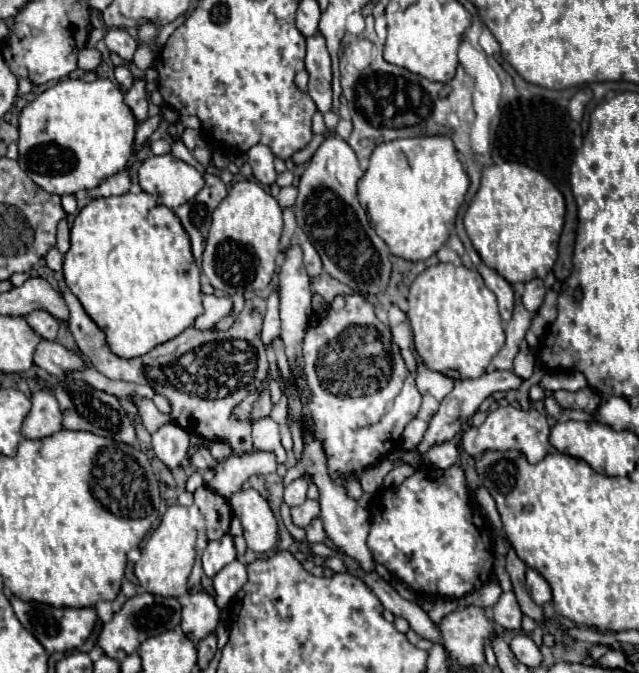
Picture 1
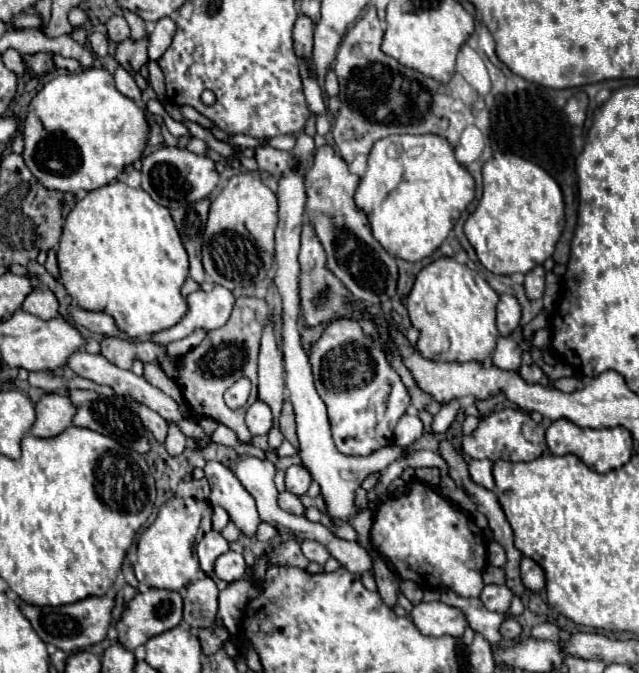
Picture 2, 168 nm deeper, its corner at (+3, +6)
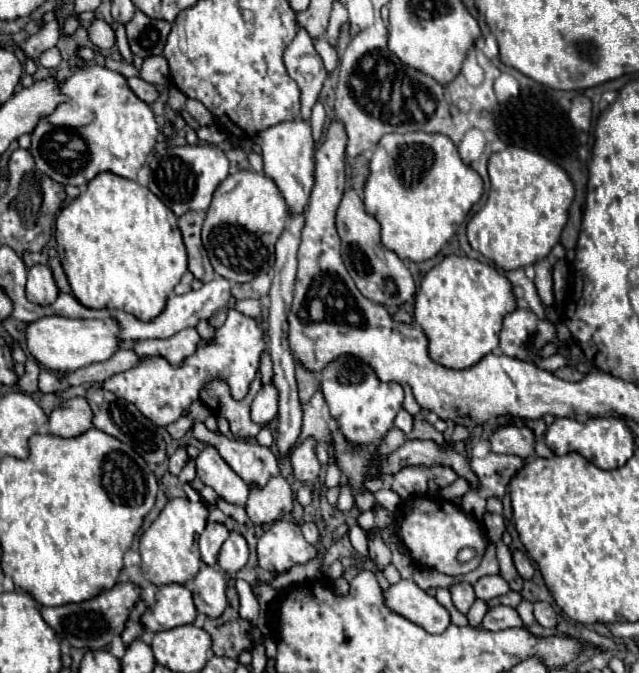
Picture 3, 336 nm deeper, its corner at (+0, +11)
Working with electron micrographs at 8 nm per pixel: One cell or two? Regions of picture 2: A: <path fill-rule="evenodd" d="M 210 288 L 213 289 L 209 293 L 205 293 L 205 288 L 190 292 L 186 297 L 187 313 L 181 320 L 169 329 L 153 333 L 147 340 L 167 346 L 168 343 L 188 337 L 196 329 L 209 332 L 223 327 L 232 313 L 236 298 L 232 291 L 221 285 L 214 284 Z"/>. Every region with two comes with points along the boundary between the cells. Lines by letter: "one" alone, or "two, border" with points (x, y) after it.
A: one

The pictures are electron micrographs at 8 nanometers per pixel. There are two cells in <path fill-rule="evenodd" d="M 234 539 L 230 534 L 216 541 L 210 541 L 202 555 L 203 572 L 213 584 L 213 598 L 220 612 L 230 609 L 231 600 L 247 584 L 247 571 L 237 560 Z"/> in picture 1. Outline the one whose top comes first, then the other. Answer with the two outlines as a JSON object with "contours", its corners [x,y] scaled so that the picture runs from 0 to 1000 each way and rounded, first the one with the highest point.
{"contours":[[[[362,793],[349,795],[344,802],[326,807],[315,829],[322,860],[335,859],[349,842],[371,832],[372,825],[366,811]]],[[[372,832],[354,840],[330,859],[329,866],[333,868],[333,889],[344,909],[354,911],[352,905],[360,905],[362,892],[372,883],[387,868],[387,848],[382,838]]]]}

